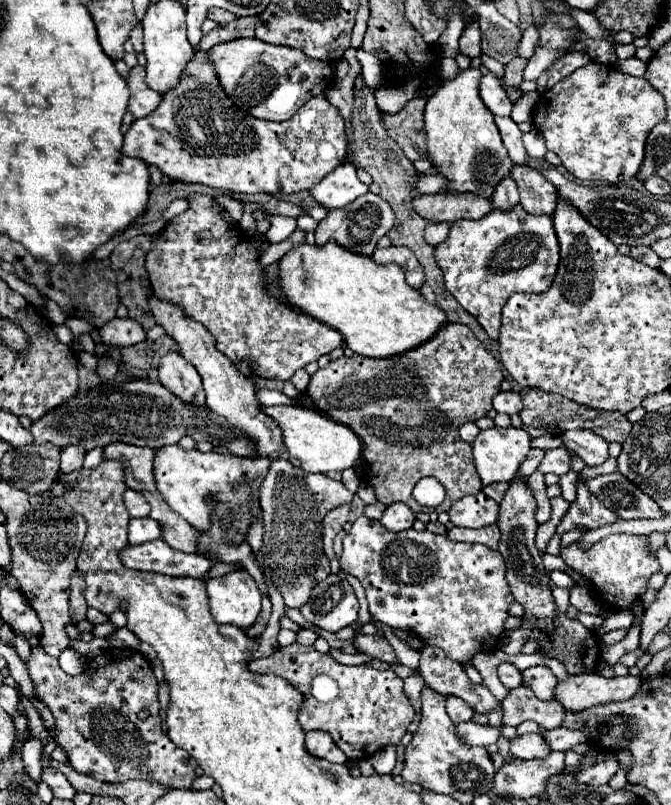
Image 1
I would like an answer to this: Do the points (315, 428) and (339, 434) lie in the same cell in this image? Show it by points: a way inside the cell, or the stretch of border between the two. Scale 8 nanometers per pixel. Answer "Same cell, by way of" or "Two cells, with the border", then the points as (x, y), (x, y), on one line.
Same cell, by way of (328, 432)

